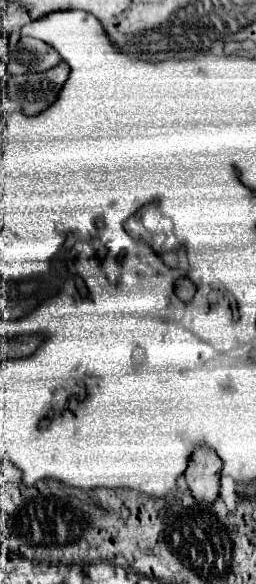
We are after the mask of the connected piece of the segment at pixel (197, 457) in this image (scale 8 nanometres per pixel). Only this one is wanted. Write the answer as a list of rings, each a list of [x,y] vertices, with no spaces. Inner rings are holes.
[[[198,448],[192,454],[184,478],[196,502],[216,502],[220,496],[220,470],[222,460],[210,448]]]

